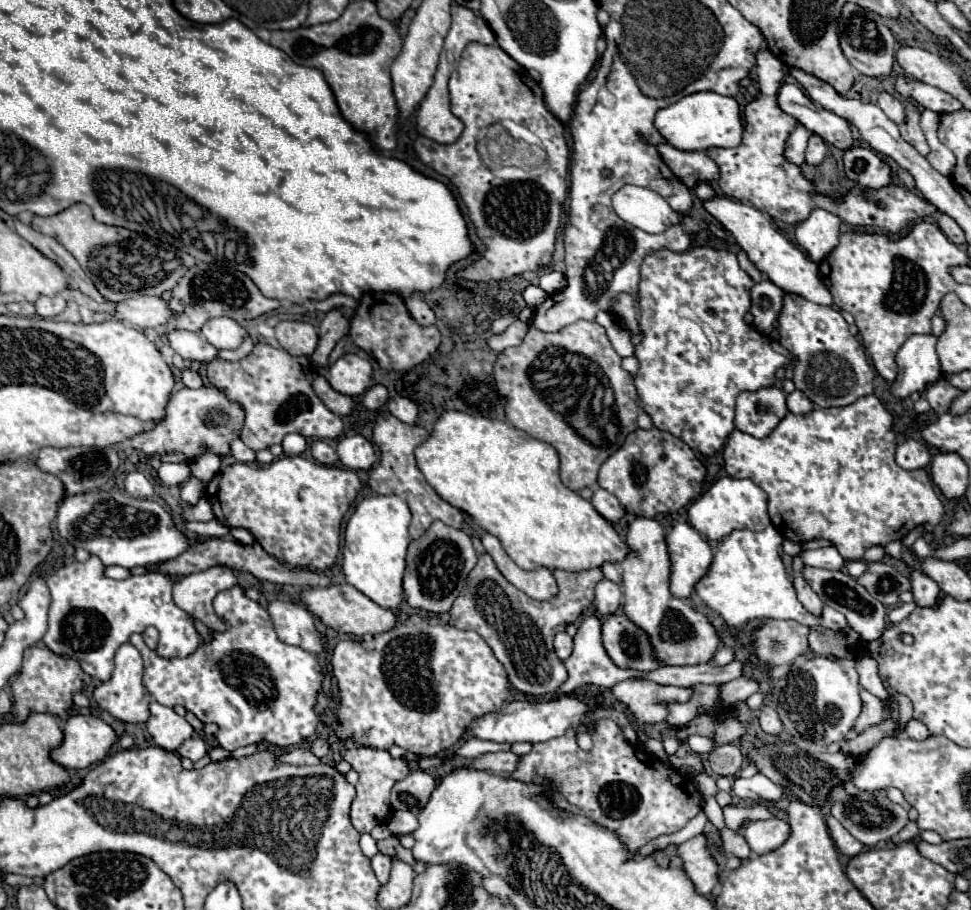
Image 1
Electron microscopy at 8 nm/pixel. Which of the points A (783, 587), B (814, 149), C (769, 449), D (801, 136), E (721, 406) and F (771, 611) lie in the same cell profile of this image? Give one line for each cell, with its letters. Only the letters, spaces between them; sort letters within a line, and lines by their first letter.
A F
B
C
D
E

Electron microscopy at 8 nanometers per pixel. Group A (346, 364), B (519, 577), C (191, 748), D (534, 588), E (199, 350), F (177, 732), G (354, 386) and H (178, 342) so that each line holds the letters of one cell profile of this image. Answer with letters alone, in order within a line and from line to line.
A G
B D
C
E H
F

